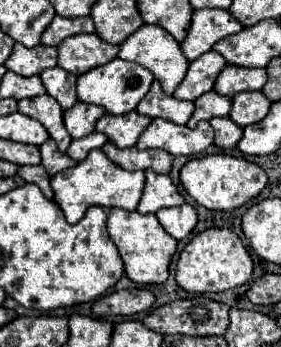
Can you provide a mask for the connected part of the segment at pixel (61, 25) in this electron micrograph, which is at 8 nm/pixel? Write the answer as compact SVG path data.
M54 16L52 24L48 24L48 28L42 34L42 44L46 46L58 46L64 38L74 36L74 34L82 34L82 32L94 32L94 22L90 16L84 18L62 18L62 16Z

